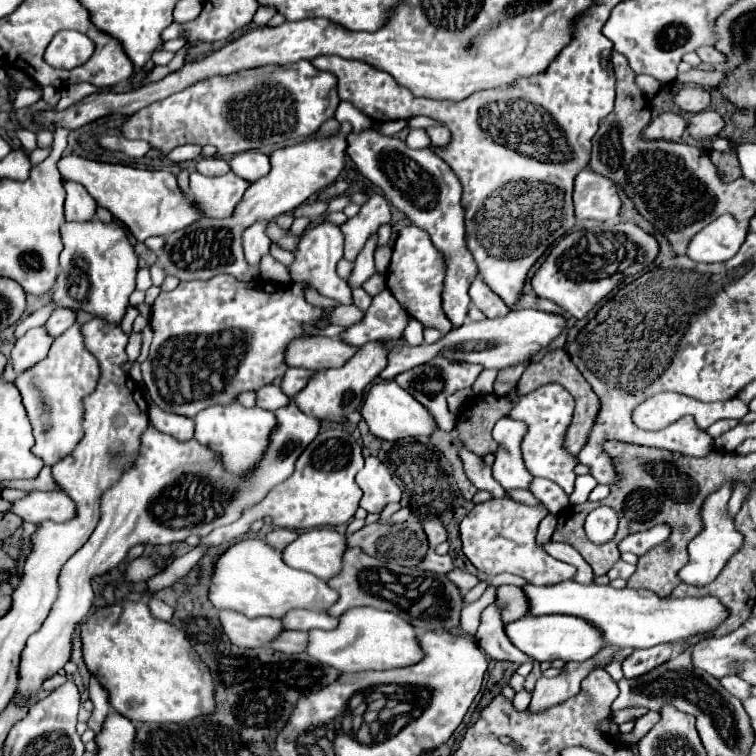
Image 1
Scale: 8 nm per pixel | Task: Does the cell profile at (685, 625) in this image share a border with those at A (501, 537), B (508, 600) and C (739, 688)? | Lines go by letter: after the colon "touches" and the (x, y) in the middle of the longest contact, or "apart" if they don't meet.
A: touches (550, 584)
B: touches (525, 599)
C: apart

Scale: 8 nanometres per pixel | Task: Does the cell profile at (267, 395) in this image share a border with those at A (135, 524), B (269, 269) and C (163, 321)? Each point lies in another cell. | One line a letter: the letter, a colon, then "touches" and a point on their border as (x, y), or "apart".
A: touches (282, 406)
B: apart
C: touches (264, 385)

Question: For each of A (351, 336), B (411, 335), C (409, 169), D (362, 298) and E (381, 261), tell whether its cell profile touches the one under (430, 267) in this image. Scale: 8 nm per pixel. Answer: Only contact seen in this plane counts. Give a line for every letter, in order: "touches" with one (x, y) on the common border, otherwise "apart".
A: touches (398, 301)
B: touches (417, 322)
C: touches (444, 269)
D: apart
E: touches (389, 262)

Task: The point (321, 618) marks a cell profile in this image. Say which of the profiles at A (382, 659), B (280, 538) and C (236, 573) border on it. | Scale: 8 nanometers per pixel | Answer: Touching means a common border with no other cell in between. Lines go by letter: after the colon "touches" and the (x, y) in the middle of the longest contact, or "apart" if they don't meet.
A: touches (325, 629)
B: apart
C: touches (304, 608)

